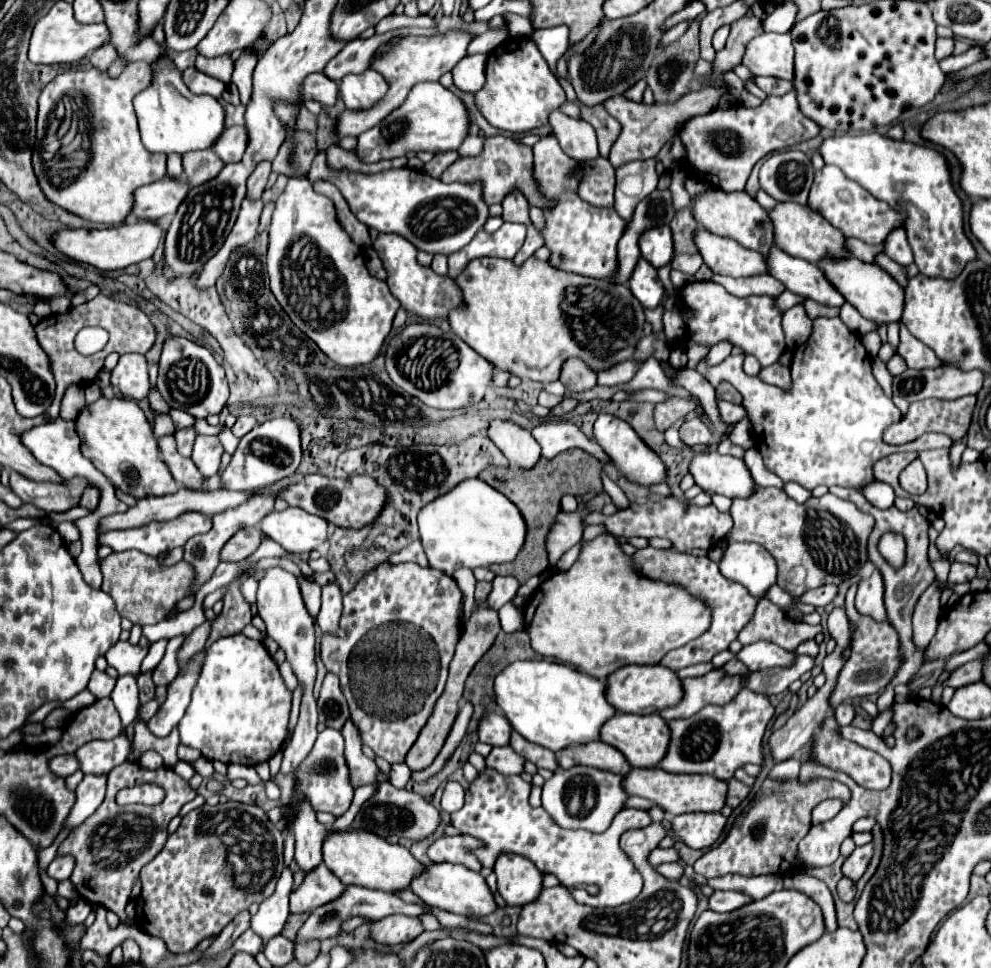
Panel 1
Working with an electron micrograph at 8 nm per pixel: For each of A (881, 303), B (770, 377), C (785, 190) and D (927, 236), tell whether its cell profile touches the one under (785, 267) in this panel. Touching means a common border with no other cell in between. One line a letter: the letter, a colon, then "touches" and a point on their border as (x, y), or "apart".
A: touches (830, 283)
B: apart
C: apart
D: apart

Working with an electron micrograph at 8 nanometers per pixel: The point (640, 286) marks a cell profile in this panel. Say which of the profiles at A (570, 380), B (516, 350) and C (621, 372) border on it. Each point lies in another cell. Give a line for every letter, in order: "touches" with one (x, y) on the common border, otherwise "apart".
A: apart
B: touches (634, 296)
C: apart

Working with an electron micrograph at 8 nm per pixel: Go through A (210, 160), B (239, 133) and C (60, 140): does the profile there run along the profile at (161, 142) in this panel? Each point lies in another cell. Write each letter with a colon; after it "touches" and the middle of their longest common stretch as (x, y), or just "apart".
A: touches (196, 150)
B: touches (218, 137)
C: touches (137, 118)

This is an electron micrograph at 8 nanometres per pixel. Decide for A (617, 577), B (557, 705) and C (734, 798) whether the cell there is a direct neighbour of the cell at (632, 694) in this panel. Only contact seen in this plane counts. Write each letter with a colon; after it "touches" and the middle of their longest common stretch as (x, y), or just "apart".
A: touches (630, 663)
B: touches (606, 698)
C: apart

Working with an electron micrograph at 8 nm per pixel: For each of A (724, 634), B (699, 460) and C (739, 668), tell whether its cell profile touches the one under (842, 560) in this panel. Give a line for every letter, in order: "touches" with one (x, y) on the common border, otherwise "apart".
A: apart
B: touches (745, 496)
C: apart

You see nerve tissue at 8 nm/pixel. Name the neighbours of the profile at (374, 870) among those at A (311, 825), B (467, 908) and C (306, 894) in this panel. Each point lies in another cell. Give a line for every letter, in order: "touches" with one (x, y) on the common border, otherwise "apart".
A: touches (322, 844)
B: touches (414, 876)
C: touches (334, 874)

